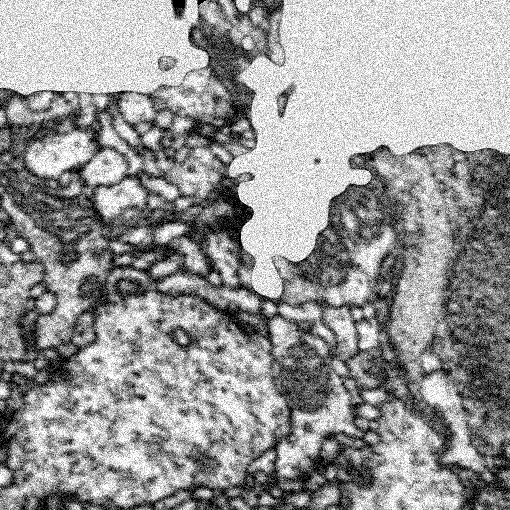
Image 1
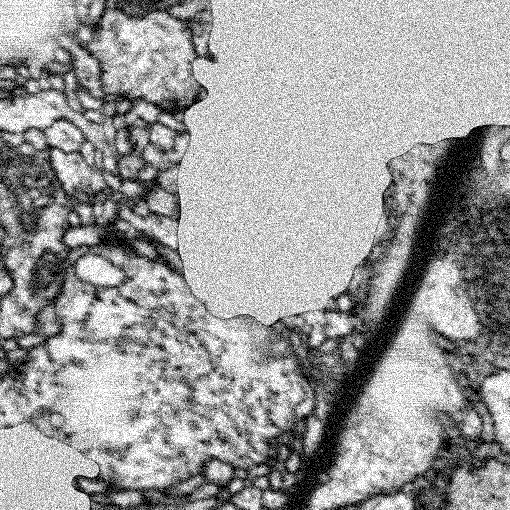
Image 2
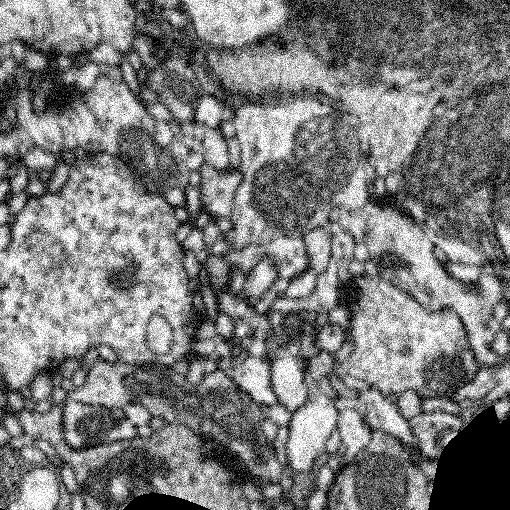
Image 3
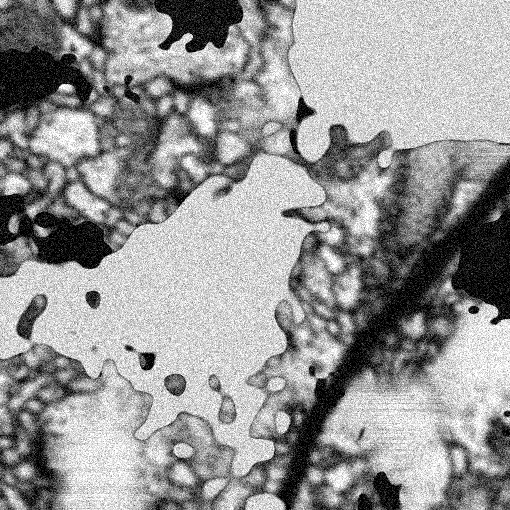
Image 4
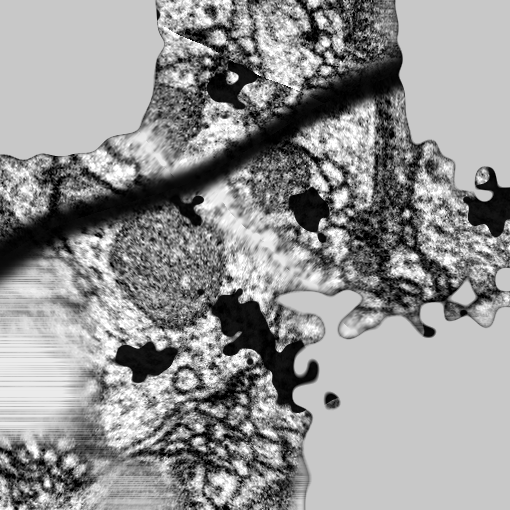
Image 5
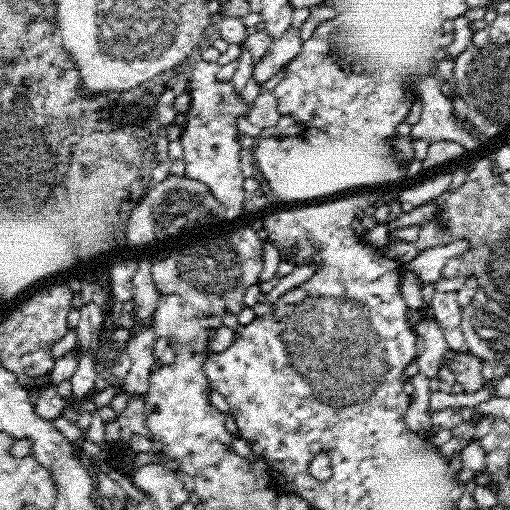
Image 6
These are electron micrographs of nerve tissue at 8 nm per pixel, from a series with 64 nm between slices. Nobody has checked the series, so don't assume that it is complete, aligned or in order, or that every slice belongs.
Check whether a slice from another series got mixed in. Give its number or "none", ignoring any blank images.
none

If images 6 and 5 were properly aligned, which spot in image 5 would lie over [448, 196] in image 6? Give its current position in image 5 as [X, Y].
[68, 170]

